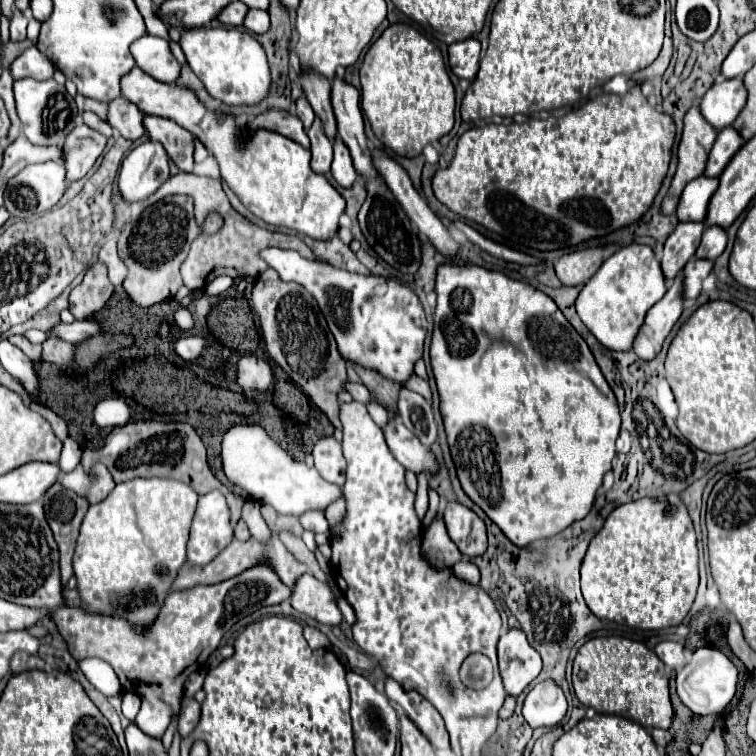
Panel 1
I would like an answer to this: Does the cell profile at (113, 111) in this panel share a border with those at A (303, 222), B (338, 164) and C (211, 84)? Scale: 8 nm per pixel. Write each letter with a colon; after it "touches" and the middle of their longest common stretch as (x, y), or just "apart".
A: touches (132, 103)
B: apart
C: apart

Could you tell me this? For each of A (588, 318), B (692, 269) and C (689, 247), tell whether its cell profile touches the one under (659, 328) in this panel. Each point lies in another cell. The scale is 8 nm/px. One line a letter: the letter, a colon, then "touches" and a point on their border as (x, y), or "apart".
A: touches (644, 318)
B: touches (683, 286)
C: touches (674, 278)

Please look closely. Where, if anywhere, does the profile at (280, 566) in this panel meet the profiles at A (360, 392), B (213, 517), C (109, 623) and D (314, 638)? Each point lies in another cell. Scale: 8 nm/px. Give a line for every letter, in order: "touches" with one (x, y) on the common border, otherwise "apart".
A: apart
B: touches (209, 561)
C: touches (237, 575)
D: apart

